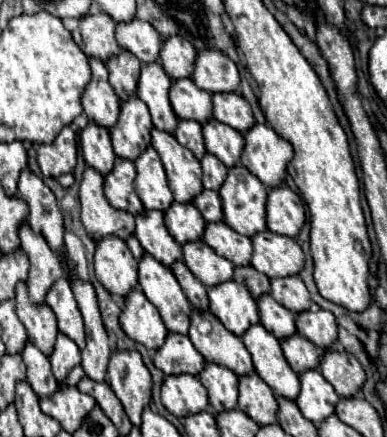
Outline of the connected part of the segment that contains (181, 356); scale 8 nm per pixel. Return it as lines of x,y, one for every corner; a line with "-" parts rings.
169,332
163,346
155,350
153,364
163,370
165,374
177,374
177,372
189,372
197,376
201,372
205,358
195,350
191,340
183,334

